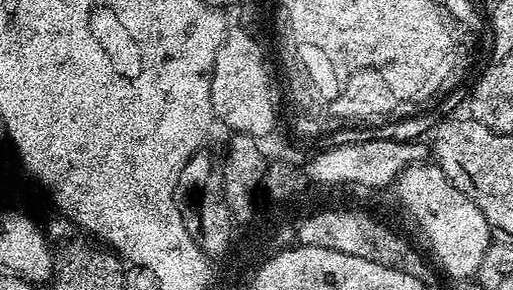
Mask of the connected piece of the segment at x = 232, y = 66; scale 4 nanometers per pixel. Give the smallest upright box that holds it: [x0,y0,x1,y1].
[210,28,278,139]

